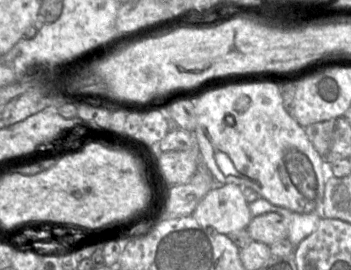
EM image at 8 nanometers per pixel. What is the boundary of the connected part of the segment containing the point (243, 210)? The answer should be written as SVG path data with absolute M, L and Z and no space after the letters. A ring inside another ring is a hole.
M216 184L192 216L201 226L225 235L246 229L253 218L242 188L235 184Z

